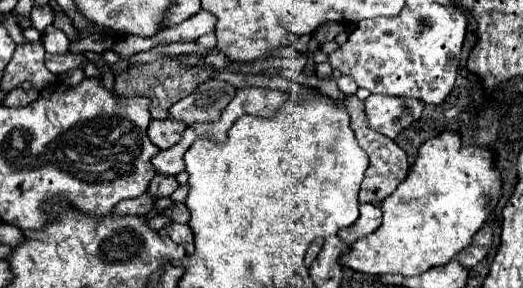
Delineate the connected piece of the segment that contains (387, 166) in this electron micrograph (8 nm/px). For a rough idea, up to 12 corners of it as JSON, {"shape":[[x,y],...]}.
{"shape":[[335,100],[369,156],[359,200],[383,202],[409,172],[395,140],[367,126],[363,102]]}

